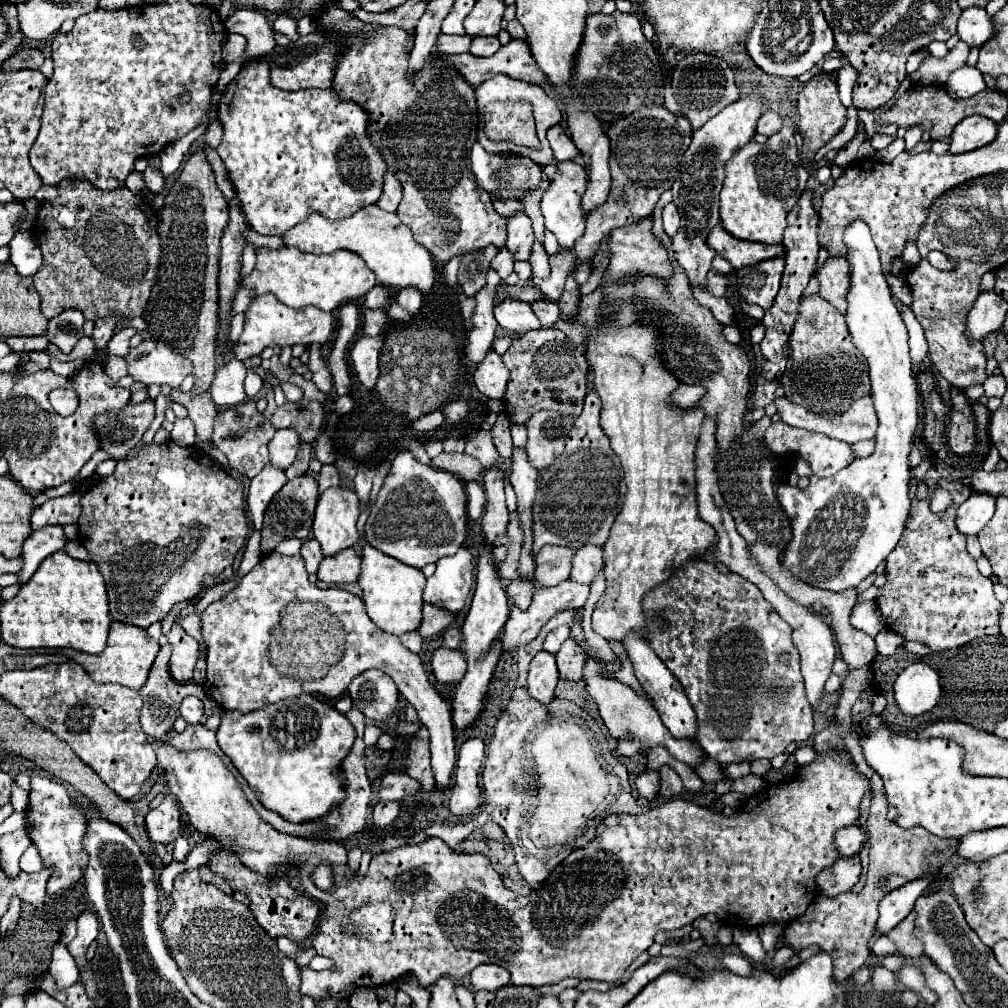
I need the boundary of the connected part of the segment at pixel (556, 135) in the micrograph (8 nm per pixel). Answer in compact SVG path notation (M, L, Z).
M554 125L548 129L548 141L550 141L550 147L554 151L556 161L570 161L578 155L576 145L572 143L572 139L564 133L564 129L560 125Z

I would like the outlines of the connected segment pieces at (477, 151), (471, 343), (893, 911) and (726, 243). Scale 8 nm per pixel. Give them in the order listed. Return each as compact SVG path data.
M480 143L472 147L470 169L478 183L496 197L522 197L526 191L540 185L540 177L532 177L536 165L518 155L490 155Z
M490 269L488 285L476 295L476 309L472 313L472 327L468 331L468 345L464 349L466 363L472 365L474 369L486 357L486 353L490 349L490 343L494 339L494 331L498 327L498 323L494 319L494 313L492 313L498 281L500 281L498 273Z
M926 873L894 891L890 891L882 903L880 903L880 917L876 921L876 933L886 935L890 929L894 929L912 909L914 901L924 893L924 889L930 885L930 881L938 873Z
M716 225L710 235L708 235L708 245L718 251L726 261L732 263L734 269L742 269L748 265L756 265L766 259L774 257L784 257L784 243L778 245L766 245L766 243L752 243L752 241L742 241L726 233L722 225Z

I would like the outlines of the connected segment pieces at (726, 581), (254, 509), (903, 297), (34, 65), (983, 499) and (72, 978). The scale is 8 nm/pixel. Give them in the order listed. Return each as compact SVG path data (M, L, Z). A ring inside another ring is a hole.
M694 559L678 569L670 581L652 589L644 599L644 609L650 619L648 643L686 691L698 715L696 741L706 755L724 765L772 759L784 753L790 743L812 737L812 709L806 701L798 649L794 649L790 625L778 617L754 583L736 573L720 573L712 563ZM784 653L788 655L786 663L778 661Z
M270 463L250 481L246 503L248 503L248 513L250 513L250 519L254 523L254 529L261 531L264 509L268 507L274 493L284 487L284 483L286 483L284 469L274 467Z
M890 274L886 276L886 281L888 285L893 280L892 287L890 287L891 292L905 305L910 306L913 301L913 296L909 286L905 281L898 279L898 277ZM890 276L890 277L888 277Z
M18 49L14 57L10 57L2 69L4 71L16 71L16 69L38 69L44 63L44 55L38 49Z
M972 493L956 511L956 529L962 535L978 535L994 515L994 497Z
M56 943L56 945L58 945L58 949L52 951L52 961L48 972L54 977L56 989L64 989L78 981L80 971L76 967L74 957L68 953L68 949L62 943Z

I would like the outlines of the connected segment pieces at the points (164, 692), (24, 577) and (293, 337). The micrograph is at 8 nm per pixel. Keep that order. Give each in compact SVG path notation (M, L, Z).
M166 643L160 647L158 651L158 657L150 669L150 675L148 675L148 681L144 683L144 687L138 691L142 701L144 701L144 707L142 707L142 715L140 715L140 725L142 725L142 731L146 735L150 735L152 739L156 741L162 741L170 731L172 731L172 725L178 717L178 707L182 703L182 699L186 695L200 695L204 697L204 687L202 685L196 685L196 683L174 683L174 679L170 677L170 671L168 671L168 661L170 661L170 653L172 653L172 645Z
M52 525L52 527L46 527L46 529L38 529L34 533L30 533L22 545L22 569L18 571L18 579L20 579L20 585L28 583L30 577L34 575L34 571L38 569L38 565L48 557L52 555L54 551L60 551L64 549L66 545L66 537L62 533L62 527L58 525Z
M272 293L258 295L252 299L250 307L244 313L244 331L238 337L238 341L230 347L234 359L246 361L254 355L260 355L266 347L284 347L284 345L308 345L308 343L326 343L334 331L334 315L332 313L320 313L320 309L302 307L302 309L290 309L278 297Z

